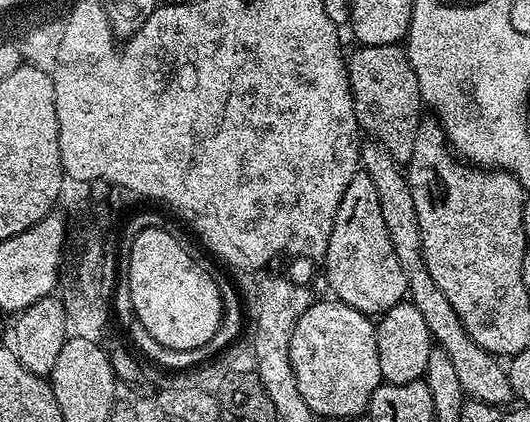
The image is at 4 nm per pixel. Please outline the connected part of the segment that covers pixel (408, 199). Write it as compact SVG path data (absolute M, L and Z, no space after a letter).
M373 140L365 141L359 147L359 161L364 172L376 185L376 194L380 198L380 212L383 213L384 224L388 227L389 240L392 242L393 251L396 252L401 271L404 272L406 278L409 301L419 309L424 322L428 325L433 341L439 349L448 352L448 356L451 357L463 393L469 399L482 401L492 406L504 406L504 403L513 399L507 369L503 365L500 366L501 361L495 355L488 354L482 346L468 337L467 330L463 328L463 322L456 315L456 310L452 308L444 292L437 287L423 260L419 216L416 214L409 179L391 154Z

